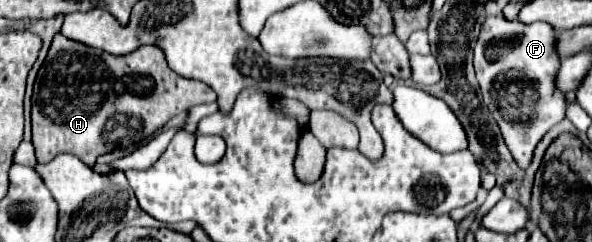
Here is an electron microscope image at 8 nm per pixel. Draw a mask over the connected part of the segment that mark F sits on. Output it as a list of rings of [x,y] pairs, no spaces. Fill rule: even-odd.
[[[489,16],[475,44],[473,64],[477,82],[481,86],[483,102],[499,124],[505,144],[521,170],[527,170],[533,150],[551,126],[565,118],[565,94],[555,86],[555,76],[561,66],[557,54],[557,32],[547,22],[523,24],[519,20],[505,20],[503,16]],[[529,78],[531,88],[495,88],[495,80]]]

